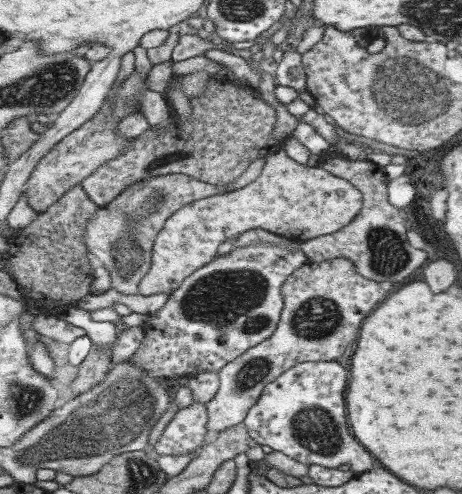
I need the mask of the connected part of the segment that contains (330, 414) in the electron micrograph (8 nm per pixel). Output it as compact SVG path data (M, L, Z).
M308 361L292 366L266 384L260 398L243 420L248 437L256 445L282 452L286 458L306 466L349 466L355 475L369 471L372 458L348 434L344 416L346 370L336 361Z

